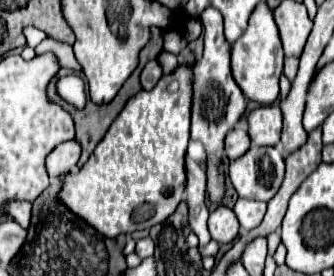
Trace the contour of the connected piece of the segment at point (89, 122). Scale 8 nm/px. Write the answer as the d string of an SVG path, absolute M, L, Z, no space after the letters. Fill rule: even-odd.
M135 70L129 80L123 84L123 88L119 90L119 94L113 98L113 102L97 106L88 98L85 108L78 110L66 103L55 89L55 78L51 80L47 86L47 95L52 102L58 103L72 116L75 116L75 130L77 130L77 140L83 146L83 154L77 166L83 166L87 162L87 158L91 156L91 152L95 150L95 146L103 140L105 132L109 130L109 126L115 122L115 118L119 116L119 112L123 110L123 106L127 104L127 100L131 96L135 96L139 90L143 90L141 80L139 80L139 70Z

